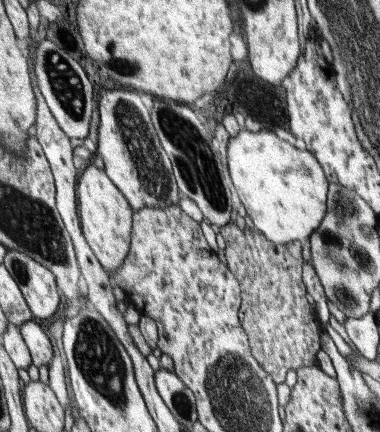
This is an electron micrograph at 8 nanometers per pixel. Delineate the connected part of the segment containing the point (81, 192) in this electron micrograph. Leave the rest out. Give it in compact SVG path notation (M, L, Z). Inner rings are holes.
M88 166L78 174L76 180L76 212L80 220L80 232L90 246L96 260L112 270L124 262L130 250L130 236L132 236L132 208L126 200L126 196L114 186L114 182L106 176L104 170L98 170L94 166Z

